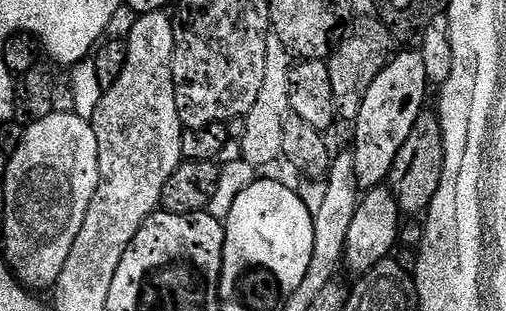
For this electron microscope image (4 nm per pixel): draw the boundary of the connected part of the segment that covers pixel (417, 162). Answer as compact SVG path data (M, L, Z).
M425 110L413 122L413 130L409 130L409 138L405 138L405 146L397 154L391 167L389 187L395 193L395 201L399 203L400 213L411 216L426 213L433 198L437 194L437 186L441 186L443 173L443 131L439 121L439 113Z

